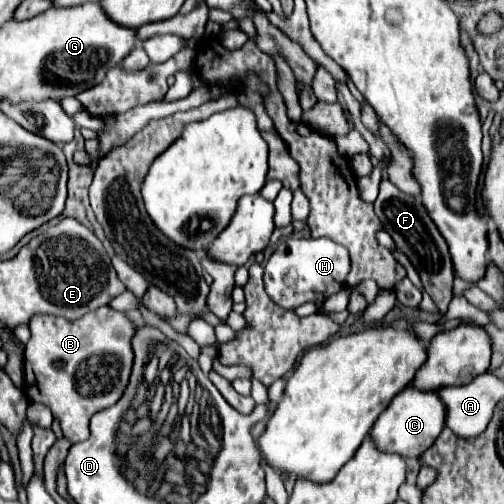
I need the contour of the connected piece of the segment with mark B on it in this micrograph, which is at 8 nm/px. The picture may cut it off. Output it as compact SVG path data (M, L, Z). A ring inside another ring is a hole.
M103 306L77 320L35 314L29 320L29 330L31 338L25 346L25 394L31 402L45 404L53 412L63 436L71 444L87 440L91 416L113 406L129 384L135 358L131 340L137 326L127 314ZM33 382L37 390L33 390Z

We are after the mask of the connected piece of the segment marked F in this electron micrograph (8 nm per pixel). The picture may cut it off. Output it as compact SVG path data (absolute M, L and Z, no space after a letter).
M383 180L379 196L375 200L375 212L379 214L379 220L383 222L385 232L395 240L397 248L413 262L415 270L419 272L419 276L423 280L425 292L433 298L433 302L437 304L439 312L445 314L447 312L447 304L449 304L449 300L453 296L455 270L453 270L453 262L451 262L451 254L449 254L447 242L441 236L441 232L435 226L435 222L431 220L431 216L427 214L423 202L415 200L413 196L407 196L395 184L391 184L389 180Z

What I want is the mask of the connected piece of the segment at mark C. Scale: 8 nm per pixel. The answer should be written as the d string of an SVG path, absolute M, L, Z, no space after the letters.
M407 388L401 390L381 412L369 438L381 452L399 454L403 458L419 458L435 442L435 438L441 434L443 428L445 428L445 410L443 402L439 402L437 392L419 392Z

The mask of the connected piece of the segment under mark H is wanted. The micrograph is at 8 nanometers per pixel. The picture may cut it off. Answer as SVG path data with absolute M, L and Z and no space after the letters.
M294 238L279 242L265 264L265 290L283 308L297 308L303 302L321 306L333 292L345 286L349 254L329 238Z

